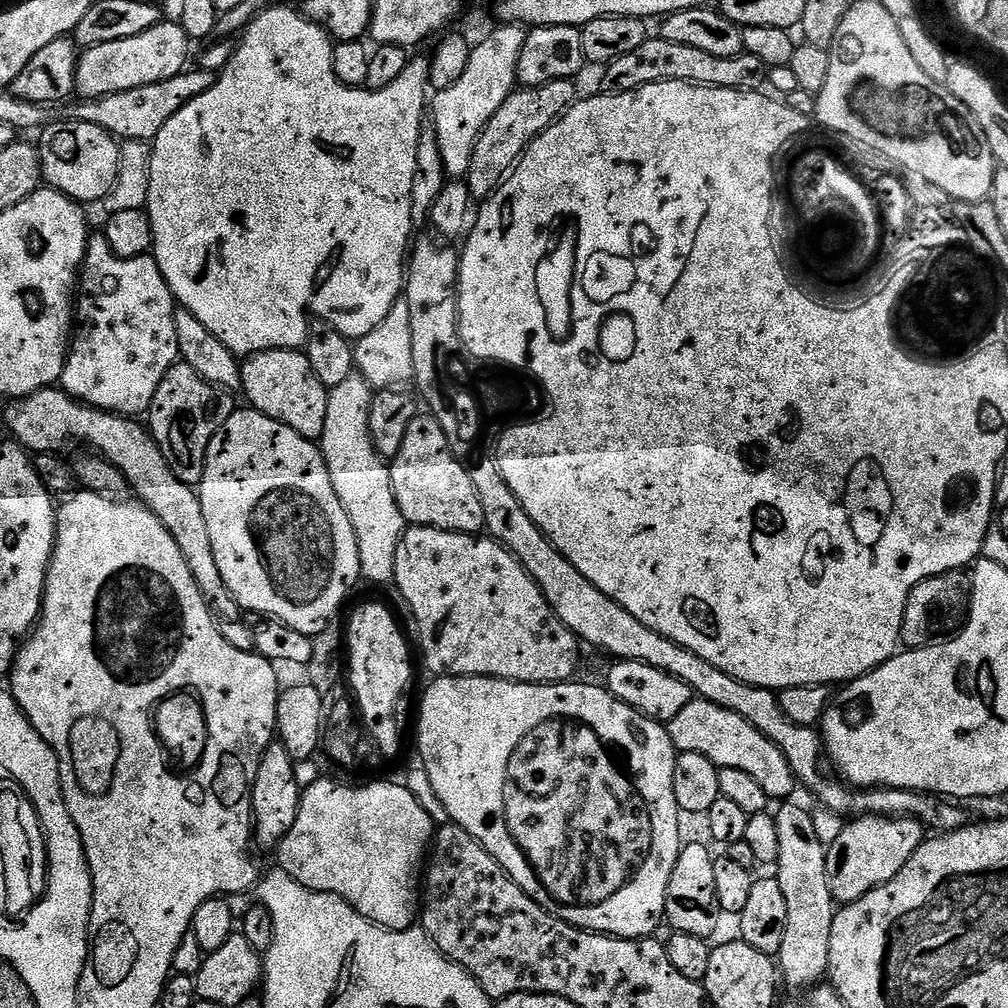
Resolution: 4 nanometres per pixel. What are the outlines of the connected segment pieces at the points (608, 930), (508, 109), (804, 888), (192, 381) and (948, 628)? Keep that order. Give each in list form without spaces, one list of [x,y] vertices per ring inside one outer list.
[[[438,676],[420,700],[420,721],[416,724],[416,744],[420,747],[419,763],[430,774],[438,802],[446,806],[451,823],[462,826],[510,874],[514,882],[538,906],[560,920],[583,928],[586,932],[599,932],[605,936],[619,936],[622,940],[648,938],[665,919],[666,886],[678,862],[682,847],[680,819],[682,813],[674,798],[674,762],[678,755],[665,725],[626,706],[626,702],[613,698],[607,687],[596,684],[515,684],[513,680],[496,680],[492,676]]]
[[[555,80],[546,82],[546,86],[520,86],[502,102],[498,114],[486,122],[486,130],[478,138],[478,146],[474,146],[474,158],[470,158],[466,183],[473,201],[483,202],[494,195],[536,138],[576,105],[578,93],[574,85],[572,80]]]
[[[784,802],[775,809],[778,826],[778,858],[774,878],[786,898],[786,935],[778,953],[778,972],[792,988],[807,990],[825,979],[830,962],[830,930],[838,908],[830,894],[826,874],[825,841],[820,841],[816,820],[800,804]]]
[[[183,362],[173,364],[170,370],[166,370],[166,378],[158,382],[158,390],[154,390],[154,402],[150,402],[146,413],[146,427],[156,439],[156,445],[166,458],[170,470],[174,470],[174,474],[182,482],[193,486],[199,485],[200,479],[204,476],[204,463],[214,434],[218,434],[220,427],[229,420],[233,412],[237,411],[238,403],[236,404],[232,396],[235,395],[229,389],[206,382],[206,378],[202,378],[202,374],[194,370],[194,366]]]
[[[967,571],[947,572],[918,582],[910,590],[906,614],[902,618],[900,642],[905,649],[925,648],[941,643],[960,631],[968,619],[968,604],[972,601],[972,578]]]

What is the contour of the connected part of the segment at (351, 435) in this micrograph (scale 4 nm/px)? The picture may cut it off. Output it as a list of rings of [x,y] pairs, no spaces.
[[[353,374],[328,389],[326,426],[318,441],[320,452],[334,482],[334,494],[350,514],[350,526],[358,538],[360,574],[372,584],[384,584],[396,575],[396,547],[402,537],[406,521],[394,498],[390,482],[390,464],[378,454],[370,434],[370,406],[374,389],[365,376]]]

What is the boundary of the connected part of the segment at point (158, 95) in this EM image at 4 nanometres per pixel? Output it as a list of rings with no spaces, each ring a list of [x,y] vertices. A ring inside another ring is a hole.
[[[185,70],[174,78],[166,78],[162,82],[154,82],[150,86],[138,86],[134,90],[122,90],[118,94],[103,96],[97,100],[81,99],[70,112],[71,119],[90,122],[94,126],[102,126],[115,136],[117,141],[142,140],[151,142],[155,140],[158,130],[186,106],[198,94],[206,94],[210,86],[215,82],[217,73],[205,72],[203,70]]]

